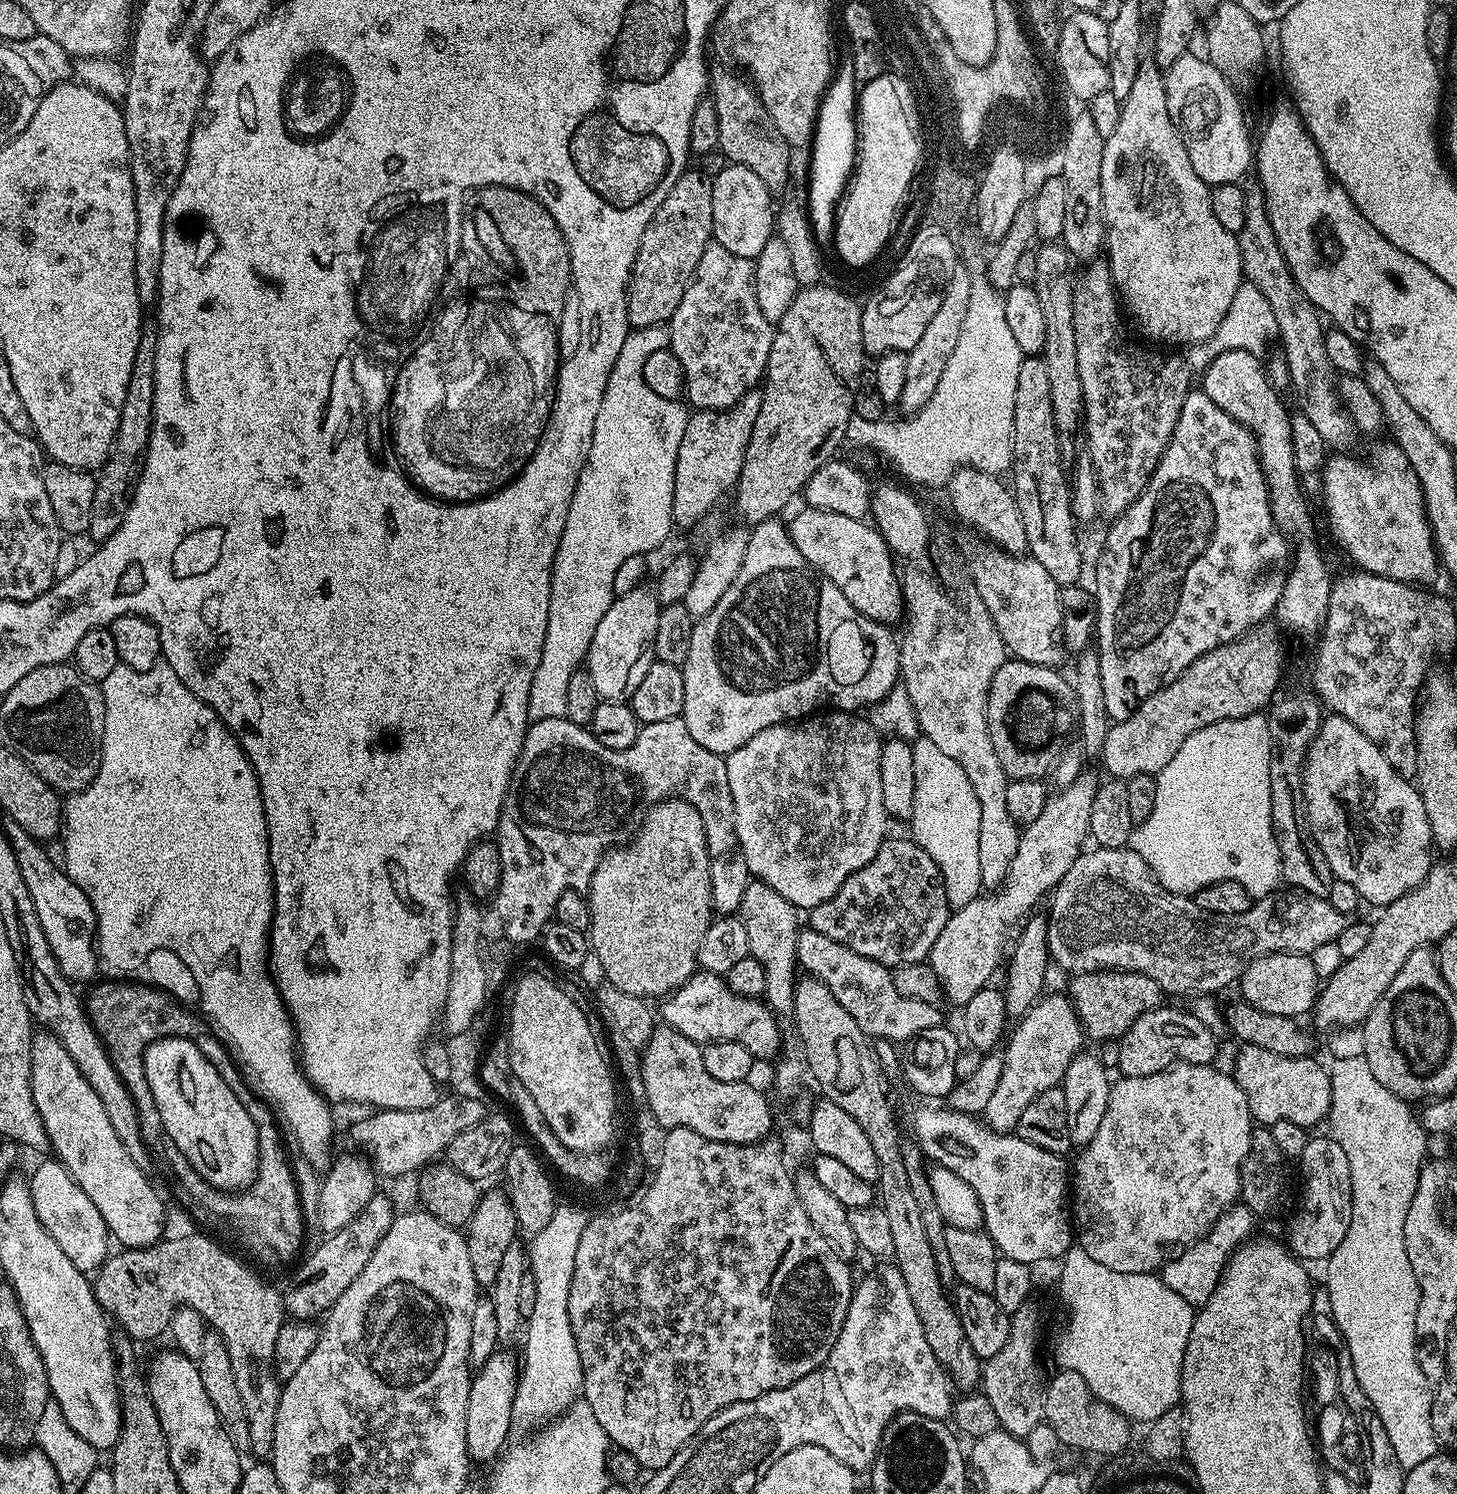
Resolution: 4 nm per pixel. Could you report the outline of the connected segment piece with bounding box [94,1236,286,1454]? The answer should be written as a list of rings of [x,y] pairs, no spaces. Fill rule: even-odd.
[[[176,1236],[173,1240],[168,1239],[161,1239],[148,1248],[129,1248],[120,1250],[117,1256],[116,1253],[109,1255],[94,1276],[96,1300],[115,1323],[117,1320],[124,1327],[121,1328],[123,1335],[136,1342],[152,1340],[163,1328],[165,1331],[171,1325],[172,1315],[178,1306],[195,1310],[209,1329],[220,1335],[226,1352],[230,1354],[234,1378],[242,1394],[242,1406],[246,1406],[251,1451],[271,1453],[274,1422],[278,1422],[278,1402],[282,1391],[282,1381],[274,1367],[274,1344],[278,1342],[278,1330],[286,1319],[281,1289],[267,1284],[251,1263],[243,1259],[240,1261],[234,1253],[227,1252],[218,1241],[208,1236]]]

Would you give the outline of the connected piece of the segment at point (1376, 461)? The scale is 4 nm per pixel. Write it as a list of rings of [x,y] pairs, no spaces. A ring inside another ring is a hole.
[[[1387,442],[1388,444],[1380,444],[1372,452],[1372,468],[1367,468],[1360,460],[1355,460],[1352,456],[1344,456],[1348,454],[1332,454],[1325,459],[1322,465],[1324,471],[1324,504],[1328,507],[1328,524],[1332,527],[1332,536],[1348,551],[1348,556],[1353,560],[1357,569],[1365,572],[1373,572],[1376,576],[1385,576],[1391,580],[1401,580],[1404,584],[1419,584],[1426,580],[1432,580],[1436,576],[1436,568],[1438,572],[1438,553],[1436,551],[1436,541],[1432,539],[1432,525],[1428,522],[1428,515],[1424,509],[1424,491],[1418,482],[1418,478],[1414,474],[1414,470],[1410,466],[1410,462],[1406,458],[1406,454],[1402,454],[1402,450],[1395,442]]]

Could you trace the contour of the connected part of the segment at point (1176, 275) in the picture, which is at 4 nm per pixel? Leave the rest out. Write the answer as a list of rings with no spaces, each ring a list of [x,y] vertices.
[[[1141,63],[1140,69],[1136,71],[1134,82],[1130,86],[1130,94],[1120,105],[1120,117],[1118,126],[1114,126],[1114,134],[1106,137],[1104,142],[1104,153],[1102,154],[1102,210],[1104,211],[1104,222],[1106,232],[1106,259],[1108,269],[1112,271],[1112,281],[1116,284],[1118,299],[1126,309],[1127,315],[1136,319],[1140,332],[1157,340],[1157,345],[1184,344],[1191,346],[1202,343],[1211,337],[1222,325],[1226,312],[1230,309],[1230,302],[1234,299],[1240,284],[1245,282],[1244,267],[1242,266],[1242,254],[1240,253],[1240,242],[1237,233],[1230,230],[1222,230],[1218,217],[1212,209],[1212,188],[1202,178],[1198,178],[1194,166],[1190,163],[1190,154],[1186,154],[1186,146],[1170,118],[1170,110],[1166,110],[1166,90],[1164,89],[1164,72],[1157,68],[1155,63]]]

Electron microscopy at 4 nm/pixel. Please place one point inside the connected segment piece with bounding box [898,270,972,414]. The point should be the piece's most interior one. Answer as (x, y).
(926, 360)

